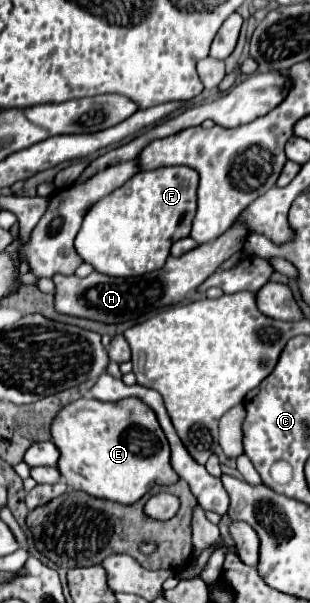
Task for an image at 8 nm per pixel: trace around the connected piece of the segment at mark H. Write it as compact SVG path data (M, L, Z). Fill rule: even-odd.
M234 221L230 231L224 231L218 239L198 245L192 251L184 253L182 257L168 257L164 267L160 271L150 271L142 277L130 277L130 279L120 279L120 277L108 277L98 271L90 273L88 277L80 279L76 275L54 275L56 283L56 311L64 315L74 315L74 317L84 317L92 321L102 321L102 323L122 323L122 321L142 321L144 315L180 303L190 291L196 291L198 285L202 285L218 267L232 257L236 251L242 249L244 241L248 237L248 229L244 223Z

